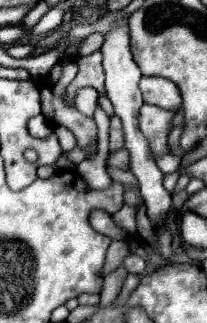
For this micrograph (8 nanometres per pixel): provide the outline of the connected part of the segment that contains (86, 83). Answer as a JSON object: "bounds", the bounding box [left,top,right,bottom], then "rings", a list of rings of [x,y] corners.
{"bounds":[66,51,104,103],"rings":[[[100,51],[88,55],[88,57],[78,57],[78,75],[76,75],[76,89],[66,89],[66,99],[74,103],[76,91],[82,87],[94,87],[98,93],[104,95],[104,69],[102,69],[102,55]]]}

